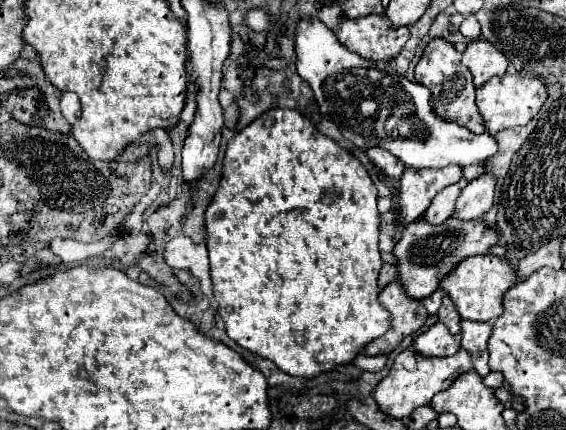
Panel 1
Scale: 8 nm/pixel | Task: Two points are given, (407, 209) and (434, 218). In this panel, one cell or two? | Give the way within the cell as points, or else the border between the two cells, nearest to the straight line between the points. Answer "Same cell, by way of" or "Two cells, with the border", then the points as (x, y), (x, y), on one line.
Two cells, with the border (421, 219), (434, 196), (442, 188), (452, 184), (464, 184)

